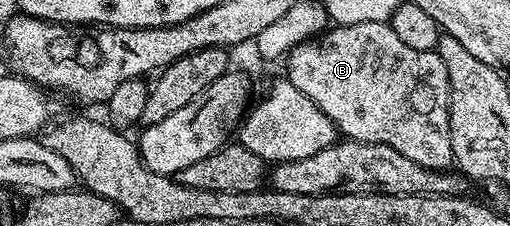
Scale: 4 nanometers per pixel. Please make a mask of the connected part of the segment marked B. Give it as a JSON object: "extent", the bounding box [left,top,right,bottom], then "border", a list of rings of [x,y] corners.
{"extent":[284,22,454,171],"border":[[[387,22],[335,24],[325,35],[291,46],[284,63],[285,76],[318,104],[343,138],[396,147],[400,155],[420,163],[420,167],[446,171],[454,165],[448,70],[437,51],[416,51],[406,46]]]}

